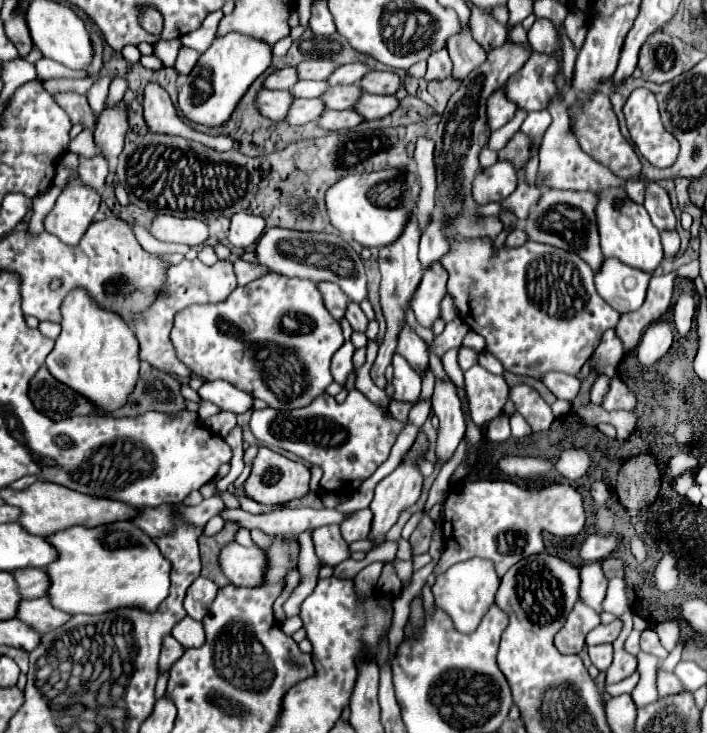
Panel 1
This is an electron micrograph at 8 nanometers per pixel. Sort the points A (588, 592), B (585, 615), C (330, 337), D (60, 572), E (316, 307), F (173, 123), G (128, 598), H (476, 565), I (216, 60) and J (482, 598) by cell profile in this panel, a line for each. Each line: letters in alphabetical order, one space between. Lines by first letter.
A
B
C E
D G
F
H J
I

